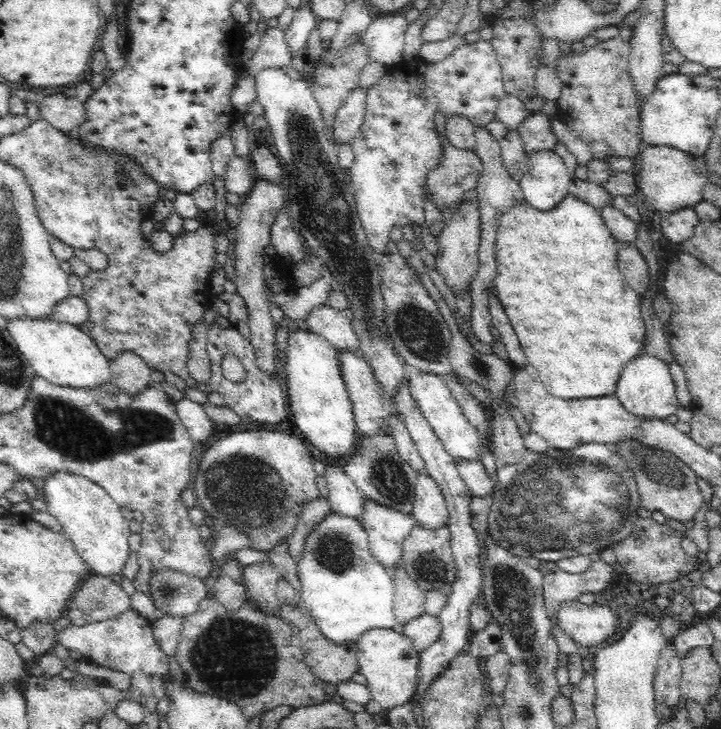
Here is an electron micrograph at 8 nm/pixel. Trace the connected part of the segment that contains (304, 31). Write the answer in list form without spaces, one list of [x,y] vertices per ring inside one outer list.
[[[307,1],[294,9],[293,21],[288,30],[285,30],[286,42],[292,50],[304,53],[307,50],[307,41],[310,32],[320,24],[320,19],[309,7]]]

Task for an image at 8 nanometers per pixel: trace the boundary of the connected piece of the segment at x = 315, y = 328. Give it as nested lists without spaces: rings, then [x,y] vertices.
[[[323,305],[314,310],[307,322],[312,333],[324,337],[340,354],[362,355],[362,345],[352,322],[342,312]]]

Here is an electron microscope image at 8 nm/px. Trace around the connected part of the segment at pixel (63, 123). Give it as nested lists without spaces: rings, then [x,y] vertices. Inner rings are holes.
[[[73,94],[46,95],[39,104],[39,113],[44,121],[67,135],[86,120],[85,105]]]

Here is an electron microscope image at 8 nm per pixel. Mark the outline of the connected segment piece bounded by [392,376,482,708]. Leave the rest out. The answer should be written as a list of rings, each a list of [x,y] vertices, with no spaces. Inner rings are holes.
[[[409,378],[401,379],[396,386],[393,402],[405,420],[405,425],[411,434],[412,440],[415,442],[421,457],[424,459],[429,477],[438,485],[438,488],[444,495],[449,510],[448,528],[451,535],[451,545],[457,564],[457,579],[452,585],[452,592],[448,596],[448,600],[444,608],[439,614],[439,621],[442,623],[443,631],[440,638],[431,644],[426,650],[419,651],[419,661],[416,672],[416,682],[414,682],[414,699],[418,708],[423,705],[424,697],[427,695],[428,689],[436,682],[436,679],[444,672],[450,663],[462,653],[465,652],[470,635],[473,632],[469,623],[468,608],[473,600],[481,596],[482,586],[482,569],[480,554],[480,545],[475,531],[471,527],[471,511],[470,500],[472,493],[468,490],[465,482],[457,471],[457,461],[455,461],[446,452],[444,445],[436,436],[432,425],[424,416],[422,409],[414,395],[412,395],[412,387],[410,387]]]

